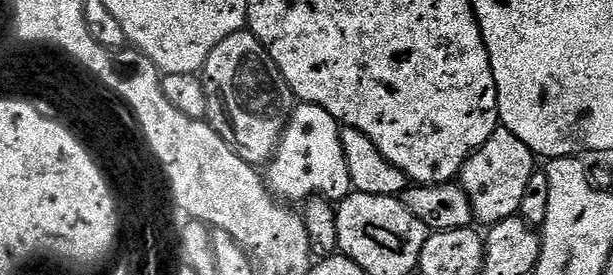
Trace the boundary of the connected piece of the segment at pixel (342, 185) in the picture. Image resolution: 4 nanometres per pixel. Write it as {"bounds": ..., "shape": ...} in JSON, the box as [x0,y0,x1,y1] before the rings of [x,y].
{"bounds":[265,104,352,204],"shape":[[[299,104],[292,109],[283,136],[265,166],[265,181],[280,200],[299,204],[302,198],[320,194],[338,204],[352,193],[349,164],[345,164],[345,148],[341,144],[341,124],[325,108]]]}

